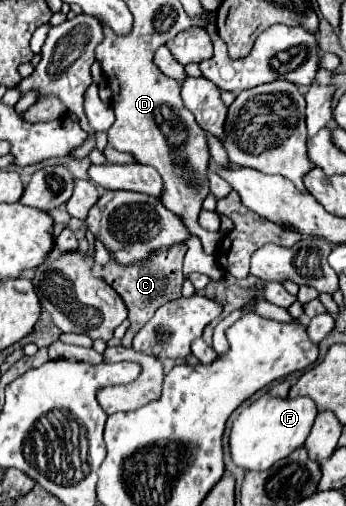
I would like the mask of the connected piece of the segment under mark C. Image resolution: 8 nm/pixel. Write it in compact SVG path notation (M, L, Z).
M175 244L167 248L159 248L151 252L143 262L133 262L131 266L119 266L115 258L111 258L103 268L101 268L101 278L111 284L111 288L125 300L125 306L129 310L129 330L123 336L121 344L125 348L131 346L133 336L153 318L155 310L171 300L177 300L181 296L181 286L183 286L183 256L187 252L187 244Z

